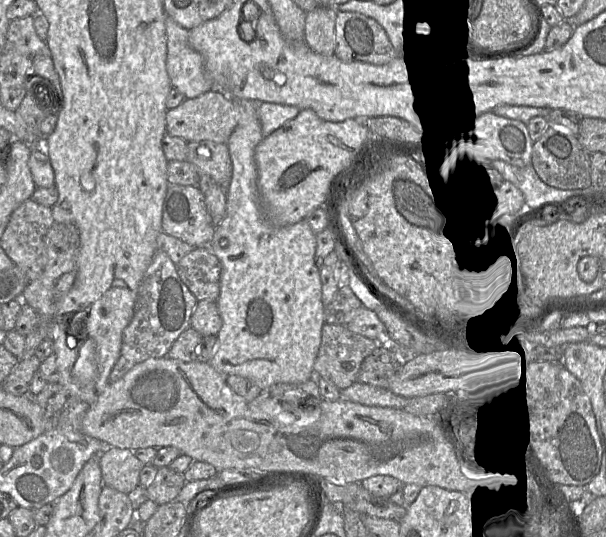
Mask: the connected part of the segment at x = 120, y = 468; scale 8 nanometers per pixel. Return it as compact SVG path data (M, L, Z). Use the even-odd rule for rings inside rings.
M110 447L100 454L99 462L105 486L128 494L140 484L144 464L132 450Z

